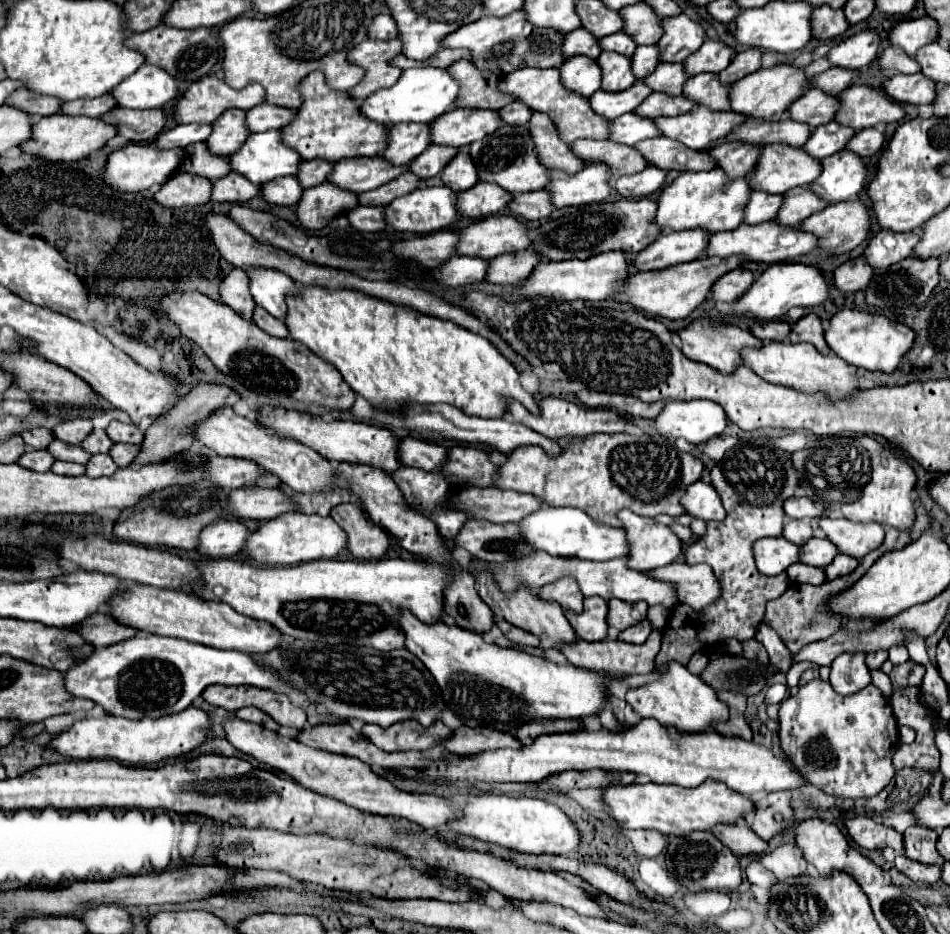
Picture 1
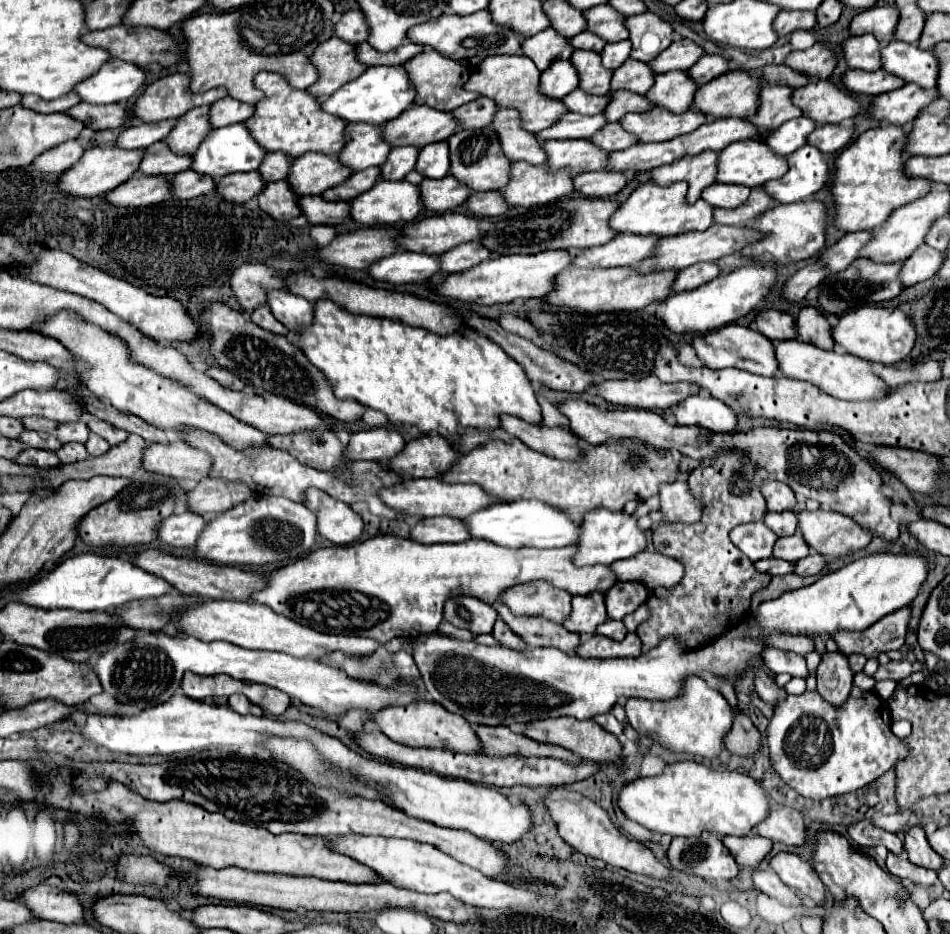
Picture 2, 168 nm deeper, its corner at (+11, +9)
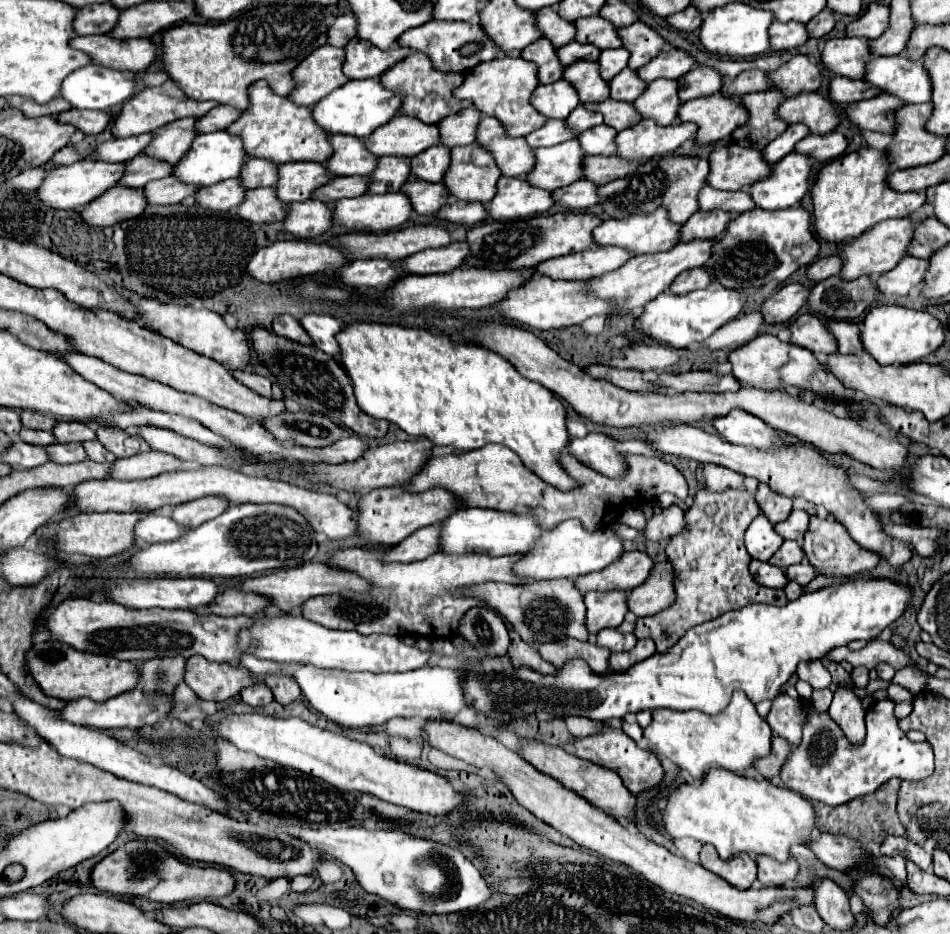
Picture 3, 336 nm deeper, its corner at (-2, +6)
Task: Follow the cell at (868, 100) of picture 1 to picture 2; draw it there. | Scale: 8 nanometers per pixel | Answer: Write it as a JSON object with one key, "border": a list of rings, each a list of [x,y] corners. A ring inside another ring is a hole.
{"border":[[[813,79],[809,85],[795,89],[793,103],[799,105],[803,115],[819,125],[841,123],[861,113],[861,103],[855,97],[827,79]]]}

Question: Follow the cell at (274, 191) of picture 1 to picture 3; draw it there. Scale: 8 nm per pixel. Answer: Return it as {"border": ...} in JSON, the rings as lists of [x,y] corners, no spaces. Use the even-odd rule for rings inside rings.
{"border":[[[224,180],[222,184],[214,184],[208,188],[198,188],[194,194],[194,204],[214,212],[226,212],[236,208],[244,200],[244,186],[240,180]]]}

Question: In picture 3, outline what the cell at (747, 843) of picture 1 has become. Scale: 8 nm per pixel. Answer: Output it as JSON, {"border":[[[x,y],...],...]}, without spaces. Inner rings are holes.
{"border":[[[758,856],[758,882],[762,886],[786,886],[798,874],[798,862],[790,858],[788,862],[778,862],[770,856]]]}

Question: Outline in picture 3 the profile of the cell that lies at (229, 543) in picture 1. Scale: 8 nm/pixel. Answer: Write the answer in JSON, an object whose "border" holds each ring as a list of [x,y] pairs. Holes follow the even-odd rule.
{"border":[[[150,512],[138,520],[138,524],[134,528],[134,538],[136,538],[136,544],[148,546],[148,544],[156,544],[156,542],[176,540],[184,532],[186,532],[186,528],[178,526],[174,520],[170,520],[162,512]]]}

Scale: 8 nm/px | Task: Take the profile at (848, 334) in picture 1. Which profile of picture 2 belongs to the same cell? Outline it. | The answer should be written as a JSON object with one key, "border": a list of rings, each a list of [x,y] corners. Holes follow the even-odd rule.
{"border":[[[865,305],[857,311],[849,311],[843,317],[839,317],[839,323],[833,327],[831,337],[833,337],[835,345],[841,345],[843,351],[847,351],[859,359],[891,365],[891,363],[905,359],[911,353],[913,343],[915,343],[915,325],[899,309],[889,311],[883,307]]]}

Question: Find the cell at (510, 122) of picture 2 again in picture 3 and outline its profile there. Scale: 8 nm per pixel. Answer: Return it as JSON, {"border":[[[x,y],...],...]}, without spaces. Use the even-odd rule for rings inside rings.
{"border":[[[482,116],[478,130],[476,130],[476,142],[492,152],[500,172],[504,176],[524,176],[534,164],[532,148],[526,144],[524,138],[510,138],[506,136],[502,124],[496,118]]]}

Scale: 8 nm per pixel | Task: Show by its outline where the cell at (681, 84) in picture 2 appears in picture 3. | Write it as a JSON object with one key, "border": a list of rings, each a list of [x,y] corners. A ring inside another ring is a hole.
{"border":[[[654,80],[644,90],[644,96],[638,96],[632,106],[644,120],[656,120],[660,126],[674,124],[680,108],[678,82],[676,80]]]}

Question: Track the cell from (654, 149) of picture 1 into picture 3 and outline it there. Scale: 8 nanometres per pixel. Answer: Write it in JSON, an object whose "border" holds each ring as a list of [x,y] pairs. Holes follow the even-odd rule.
{"border":[[[600,124],[596,128],[590,128],[578,136],[580,146],[584,148],[584,154],[600,154],[600,156],[612,156],[616,154],[614,144],[616,130],[608,128],[606,124]]]}

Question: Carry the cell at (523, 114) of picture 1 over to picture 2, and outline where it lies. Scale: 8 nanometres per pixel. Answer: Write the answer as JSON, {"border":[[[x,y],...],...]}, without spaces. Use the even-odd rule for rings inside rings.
{"border":[[[479,97],[479,99],[455,109],[453,115],[461,121],[463,129],[481,129],[491,123],[491,117],[495,117],[497,111],[499,111],[499,107],[495,103],[491,103],[489,97]]]}

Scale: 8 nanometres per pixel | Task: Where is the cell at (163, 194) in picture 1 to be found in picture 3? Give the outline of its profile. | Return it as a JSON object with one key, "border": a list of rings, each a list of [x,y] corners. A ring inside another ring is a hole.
{"border":[[[116,186],[116,188],[108,188],[104,196],[98,196],[96,200],[92,200],[92,204],[88,204],[80,212],[80,218],[88,226],[106,228],[140,216],[144,208],[146,208],[146,198],[142,190]]]}

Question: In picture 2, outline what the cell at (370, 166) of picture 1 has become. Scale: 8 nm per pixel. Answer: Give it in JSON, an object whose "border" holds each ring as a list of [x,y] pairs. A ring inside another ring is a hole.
{"border":[[[305,153],[293,161],[287,183],[297,195],[321,195],[323,191],[341,185],[349,175],[351,169],[337,157]]]}

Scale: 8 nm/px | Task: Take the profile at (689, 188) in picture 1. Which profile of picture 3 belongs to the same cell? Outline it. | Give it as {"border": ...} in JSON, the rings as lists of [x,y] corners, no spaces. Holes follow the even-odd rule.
{"border":[[[656,208],[650,214],[628,216],[624,220],[604,220],[600,226],[594,228],[592,234],[596,246],[618,246],[632,254],[656,254],[656,252],[670,250],[680,242],[680,224],[670,222],[664,208]]]}

